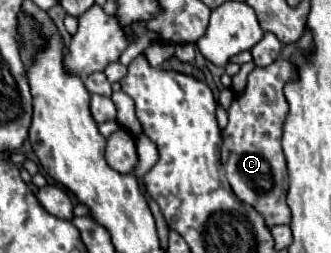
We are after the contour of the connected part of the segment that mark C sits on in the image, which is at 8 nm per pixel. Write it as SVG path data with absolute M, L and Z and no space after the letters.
M277 59L269 67L257 67L249 73L249 87L237 95L227 109L229 123L223 131L221 163L235 195L257 209L267 227L289 225L291 211L285 201L287 197L287 165L281 151L281 127L287 115L287 103L283 85L289 79L297 79L295 65L287 59Z

